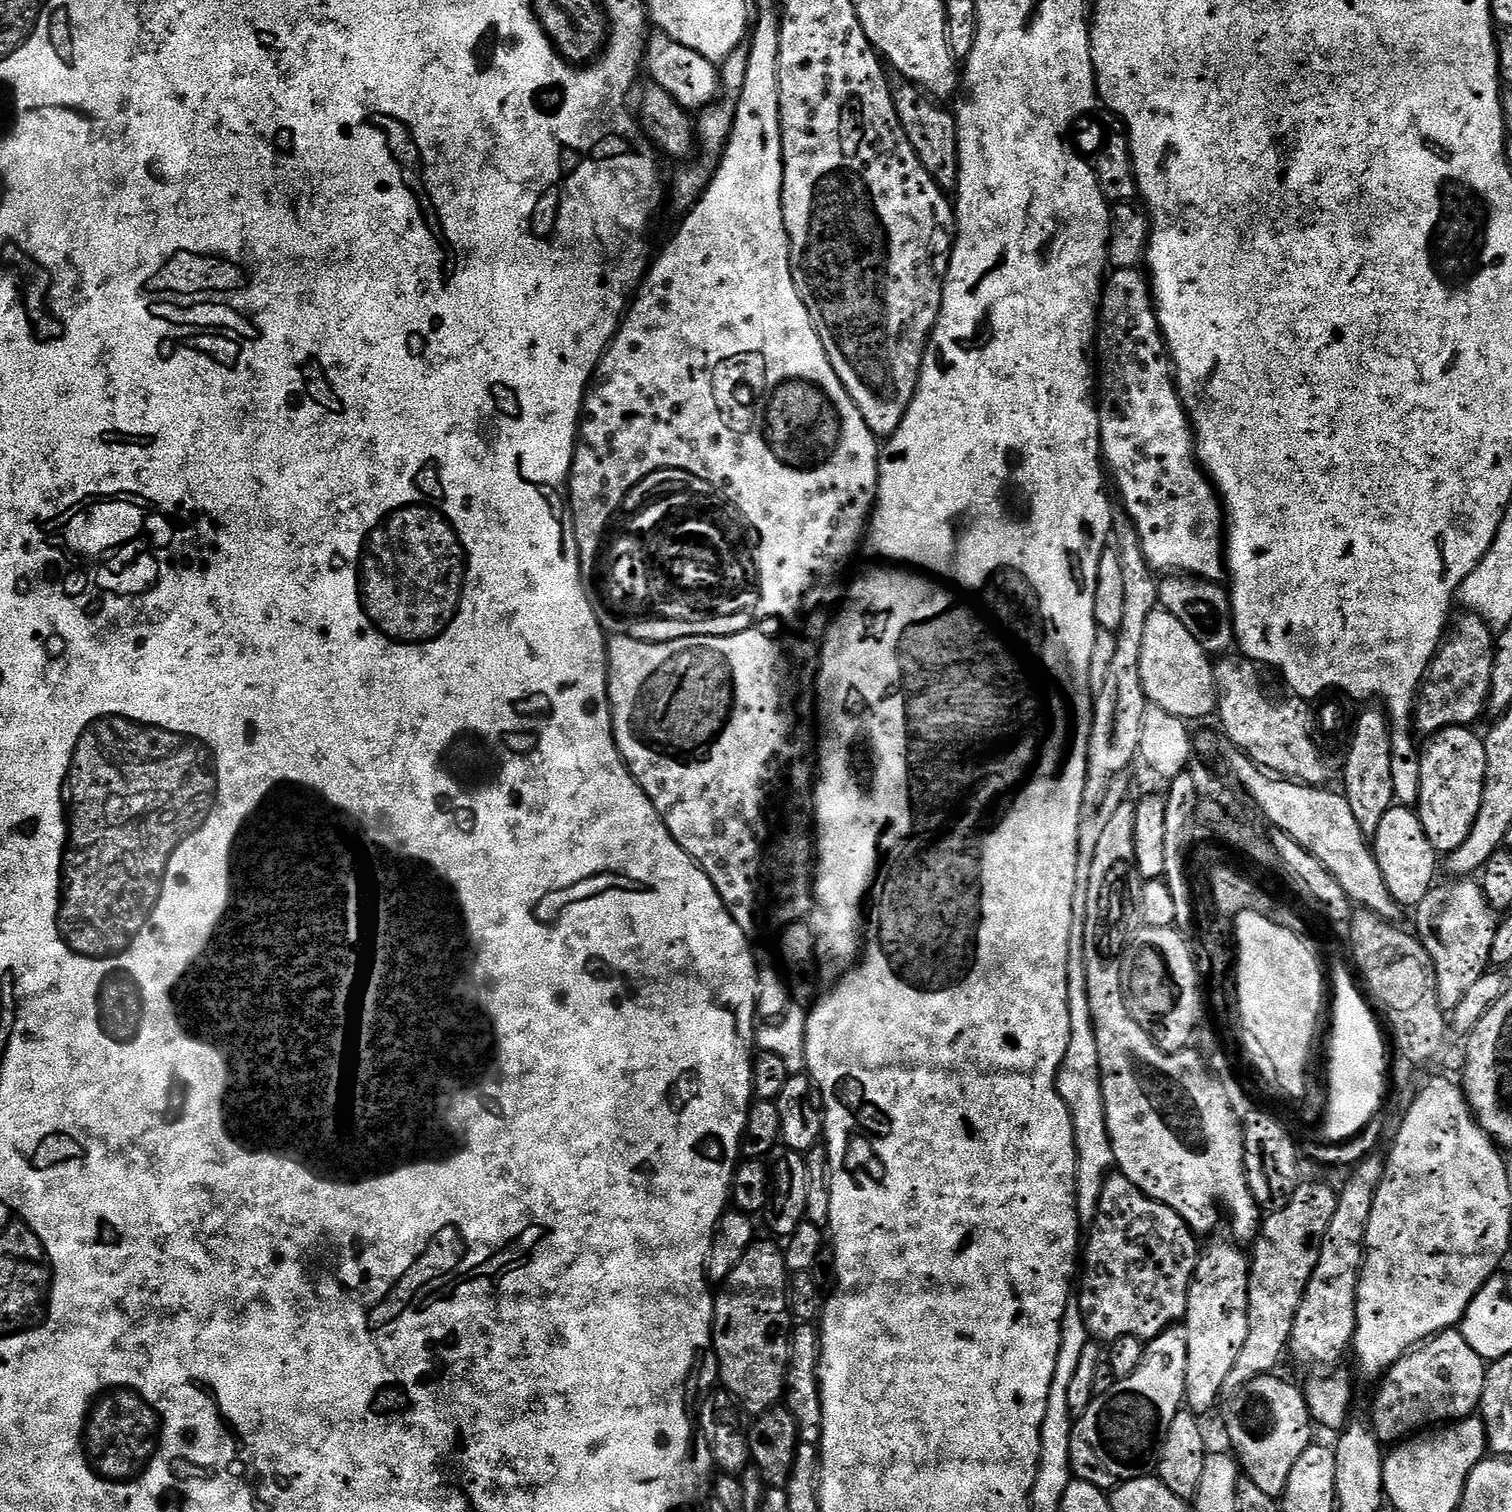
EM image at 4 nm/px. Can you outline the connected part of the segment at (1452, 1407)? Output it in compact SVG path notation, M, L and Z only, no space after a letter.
M1458 1330L1441 1332L1439 1336L1419 1345L1407 1356L1403 1356L1393 1368L1389 1368L1379 1381L1380 1389L1372 1400L1372 1420L1370 1419L1370 1427L1375 1432L1376 1439L1392 1446L1433 1426L1447 1426L1457 1420L1469 1419L1480 1407L1485 1371L1486 1361Z

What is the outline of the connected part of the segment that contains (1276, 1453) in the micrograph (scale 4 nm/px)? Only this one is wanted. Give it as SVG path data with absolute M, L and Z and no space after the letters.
M1276 1374L1259 1376L1239 1389L1235 1393L1236 1401L1228 1408L1228 1421L1224 1424L1232 1443L1231 1451L1243 1475L1252 1480L1263 1494L1273 1498L1283 1497L1294 1462L1302 1458L1314 1440L1314 1421L1308 1413L1303 1391L1278 1377Z

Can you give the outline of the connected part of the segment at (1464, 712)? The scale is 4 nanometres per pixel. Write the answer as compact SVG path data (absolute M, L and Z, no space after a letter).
M1468 610L1465 613L1465 616L1455 617L1420 686L1414 724L1427 734L1441 732L1443 728L1475 725L1475 720L1485 715L1488 707L1490 674L1496 649L1494 632L1475 612Z

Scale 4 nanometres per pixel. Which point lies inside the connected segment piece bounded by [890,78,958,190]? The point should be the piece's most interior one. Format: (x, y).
(932, 130)

